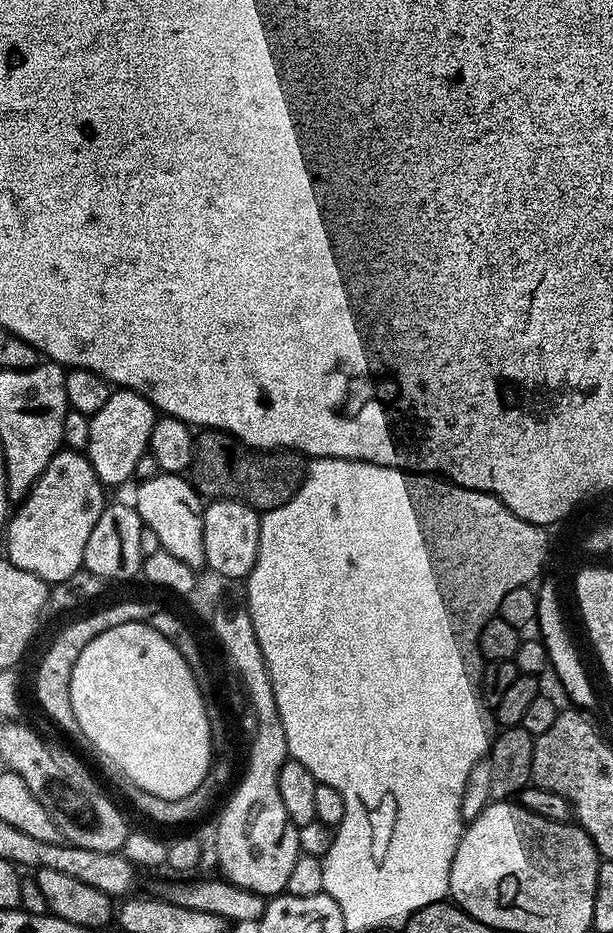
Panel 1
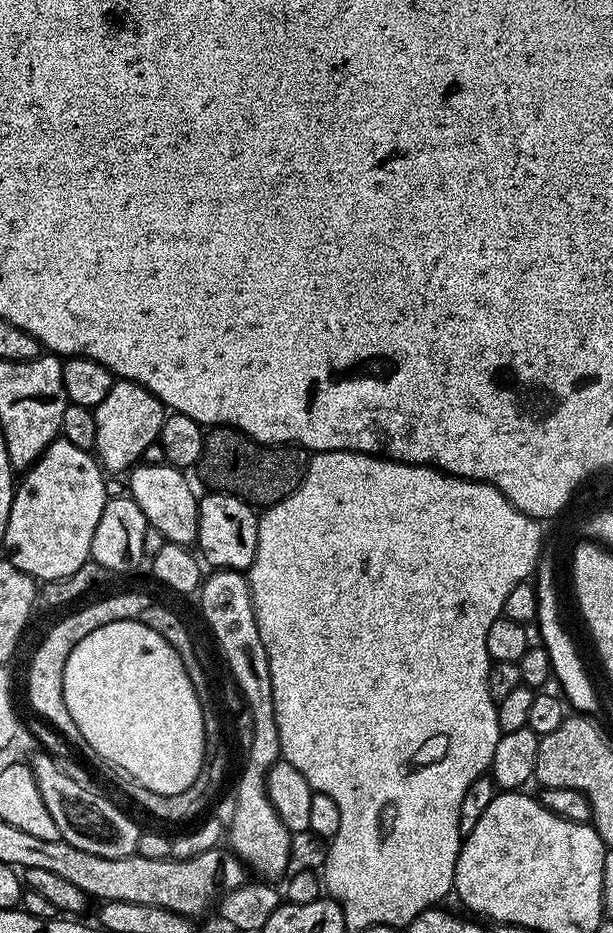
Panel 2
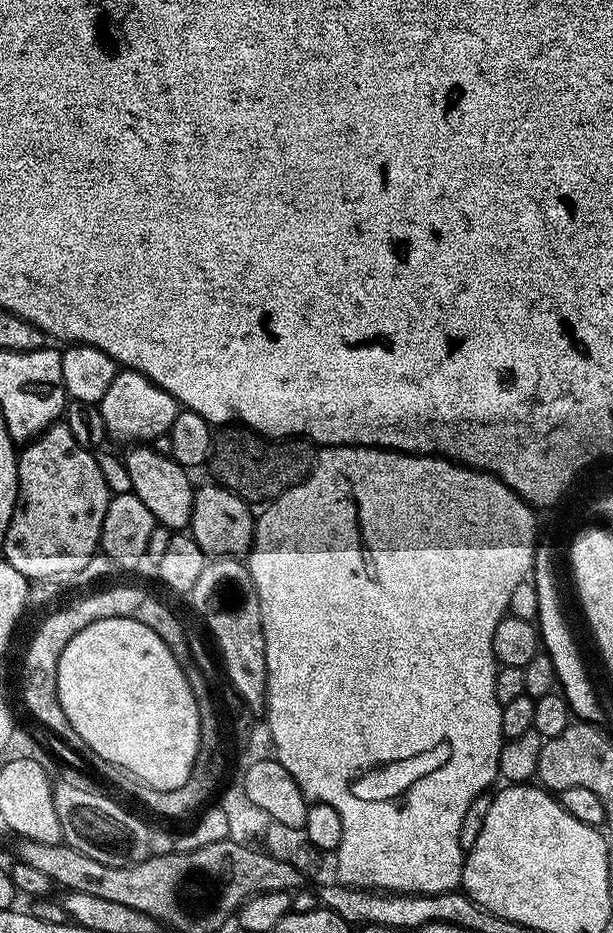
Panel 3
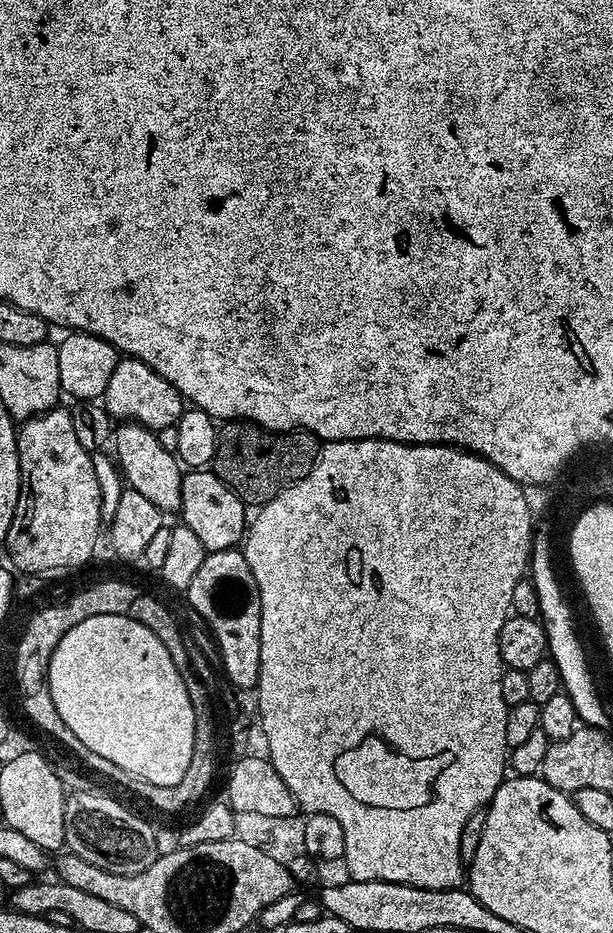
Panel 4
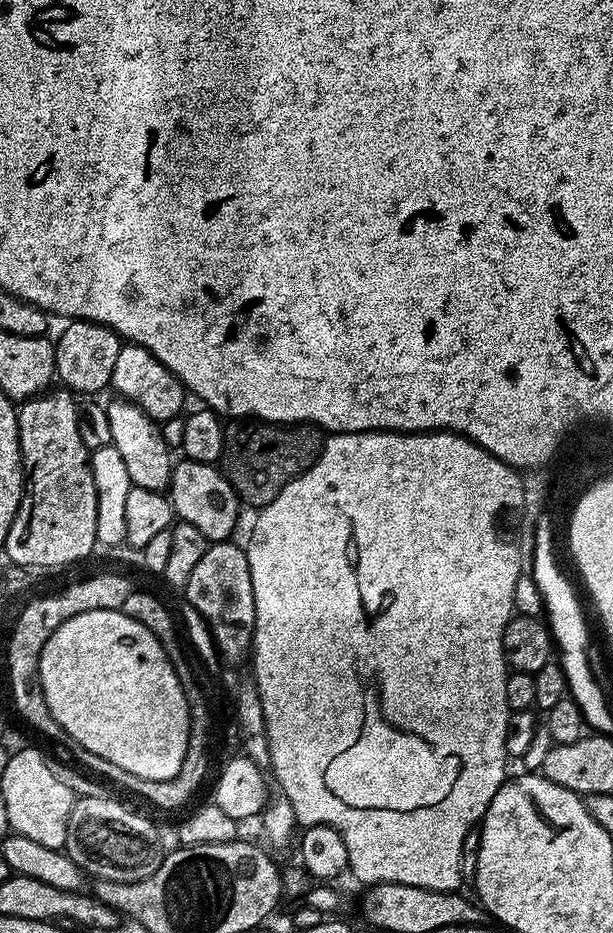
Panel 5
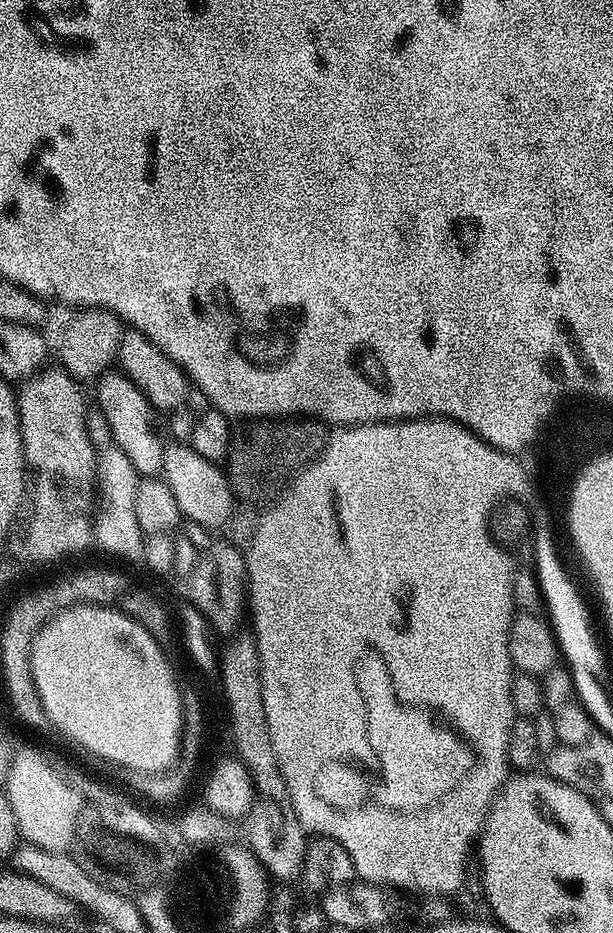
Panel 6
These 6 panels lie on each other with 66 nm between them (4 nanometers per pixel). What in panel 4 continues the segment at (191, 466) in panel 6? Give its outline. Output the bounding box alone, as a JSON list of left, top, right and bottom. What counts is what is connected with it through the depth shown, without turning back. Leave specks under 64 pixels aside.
[178,470,246,552]

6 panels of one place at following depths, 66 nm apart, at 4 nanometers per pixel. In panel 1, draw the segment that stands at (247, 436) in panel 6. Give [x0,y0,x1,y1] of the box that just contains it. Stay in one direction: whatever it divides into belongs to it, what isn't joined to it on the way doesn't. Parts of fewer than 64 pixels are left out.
[190,430,306,514]

